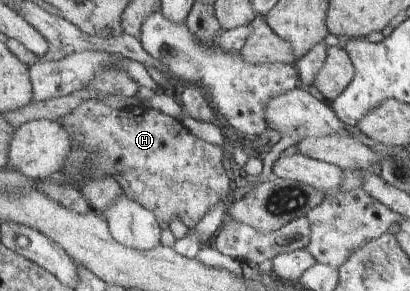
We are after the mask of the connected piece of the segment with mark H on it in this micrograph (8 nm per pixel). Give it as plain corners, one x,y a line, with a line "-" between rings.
90,99
74,108
69,114
56,118
54,122
60,122
64,126
73,144
64,160
64,168
58,176
64,177
81,190
84,188
84,182
95,177
104,178
104,175
108,175
114,178
128,198
137,194
146,196
146,209
158,218
162,229
170,228
172,220
176,218
180,218
188,229
196,228
200,220
234,190
233,180
230,180
229,173
226,172
228,168
222,146
196,138
180,121
154,108
139,104
114,110
105,106
101,100

